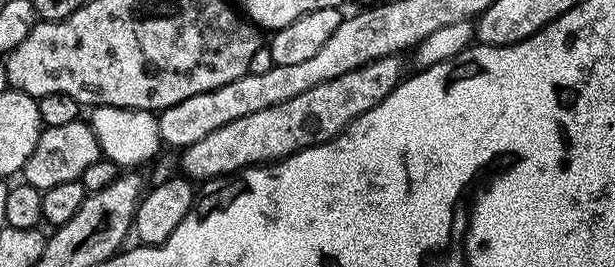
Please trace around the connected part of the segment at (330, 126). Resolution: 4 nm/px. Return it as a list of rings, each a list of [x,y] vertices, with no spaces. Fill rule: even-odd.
[[[400,55],[382,57],[378,61],[370,61],[358,69],[350,69],[350,73],[342,73],[342,77],[334,77],[334,81],[322,81],[322,85],[314,85],[314,89],[306,89],[306,93],[298,93],[298,97],[290,97],[290,101],[282,101],[282,105],[270,105],[270,109],[258,109],[258,113],[249,113],[247,117],[238,117],[238,121],[230,121],[230,125],[222,125],[222,129],[214,129],[202,137],[202,141],[194,141],[194,145],[183,148],[179,152],[180,167],[189,180],[211,181],[225,175],[235,175],[247,167],[258,167],[269,163],[279,163],[281,159],[290,157],[307,147],[322,145],[343,131],[362,113],[374,109],[405,78],[403,58]]]

